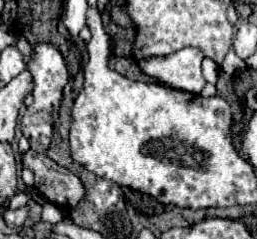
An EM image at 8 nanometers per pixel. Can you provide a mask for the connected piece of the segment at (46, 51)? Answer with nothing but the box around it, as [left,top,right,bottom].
[21,44,69,152]

